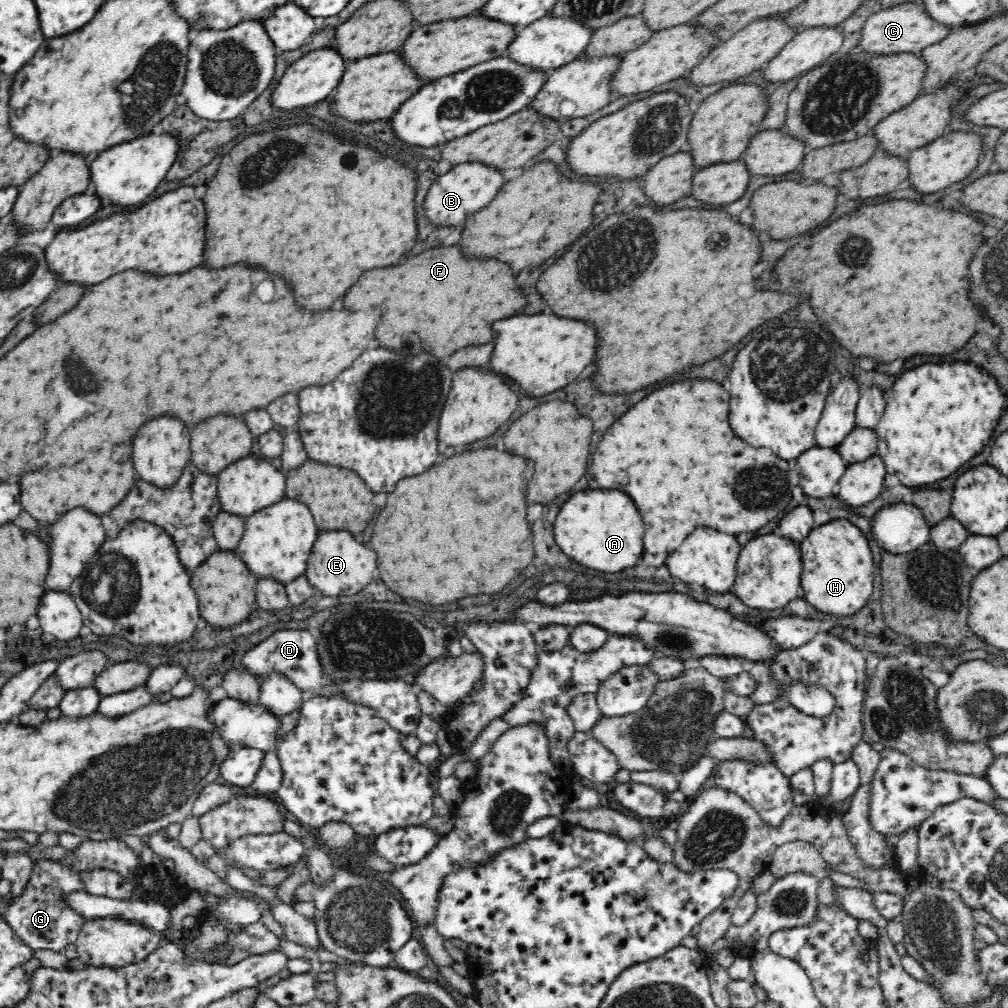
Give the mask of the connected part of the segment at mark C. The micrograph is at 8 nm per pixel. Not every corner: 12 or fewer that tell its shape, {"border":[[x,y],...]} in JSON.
{"border":[[920,4],[868,18],[858,49],[918,53],[951,27]]}

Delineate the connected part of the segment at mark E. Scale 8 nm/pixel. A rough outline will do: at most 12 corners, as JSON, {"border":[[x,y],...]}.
{"border":[[322,530],[306,577],[324,596],[356,594],[376,552],[350,532]]}

